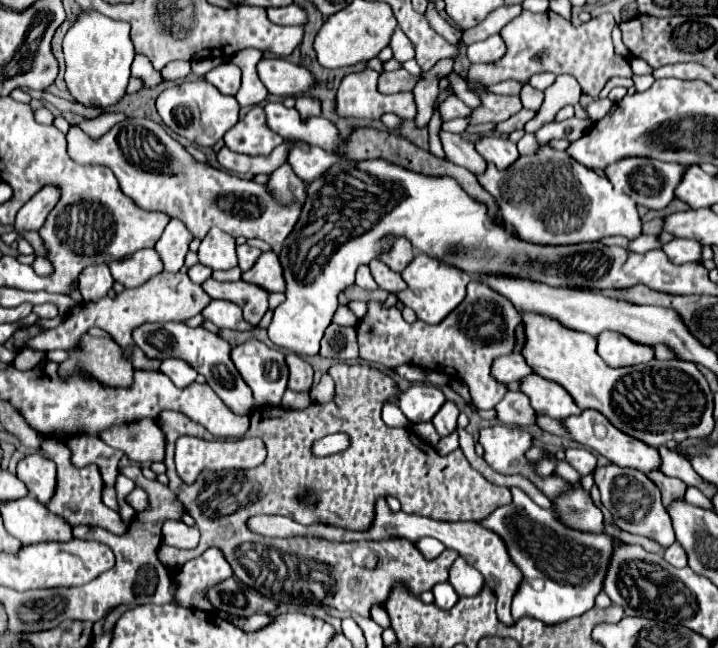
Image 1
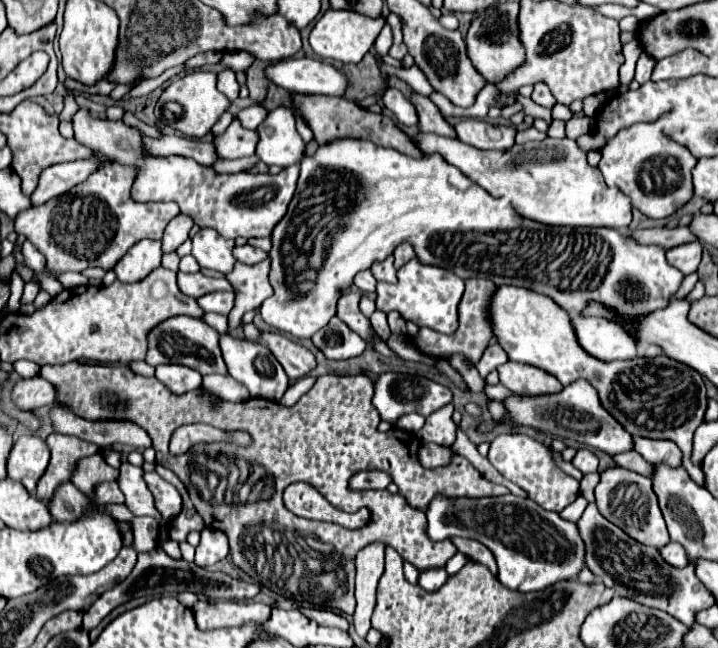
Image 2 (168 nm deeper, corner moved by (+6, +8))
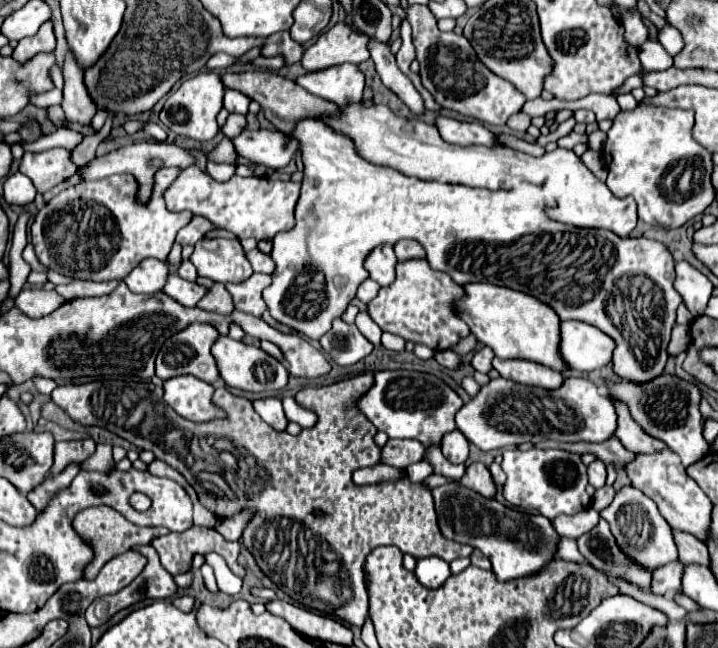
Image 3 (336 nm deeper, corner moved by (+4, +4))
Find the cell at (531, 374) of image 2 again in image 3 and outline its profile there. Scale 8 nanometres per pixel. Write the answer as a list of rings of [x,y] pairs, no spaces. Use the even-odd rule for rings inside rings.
[[[494,358],[492,366],[500,372],[500,376],[504,378],[512,378],[520,384],[528,384],[528,386],[540,386],[546,390],[552,390],[556,386],[560,386],[562,376],[552,370],[552,368],[544,368],[536,362],[528,362],[528,360],[502,360],[502,358]]]

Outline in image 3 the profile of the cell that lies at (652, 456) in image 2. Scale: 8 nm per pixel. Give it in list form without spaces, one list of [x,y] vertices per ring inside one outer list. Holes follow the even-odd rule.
[[[612,398],[612,404],[618,412],[618,428],[616,428],[616,438],[620,438],[620,442],[634,454],[654,454],[658,450],[664,450],[666,446],[658,440],[652,438],[650,434],[644,434],[644,430],[640,430],[640,426],[636,426],[636,422],[632,422],[632,416],[628,414],[628,406],[624,406],[624,402],[618,402]]]

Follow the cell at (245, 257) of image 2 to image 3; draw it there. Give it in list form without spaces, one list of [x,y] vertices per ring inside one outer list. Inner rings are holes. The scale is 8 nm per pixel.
[[[256,248],[256,250],[252,250],[252,252],[248,252],[246,256],[248,256],[248,260],[250,260],[250,264],[252,264],[254,272],[262,272],[262,274],[272,274],[272,272],[274,272],[274,268],[276,268],[276,264],[272,262],[272,258],[270,258],[268,254],[260,252],[258,248]]]

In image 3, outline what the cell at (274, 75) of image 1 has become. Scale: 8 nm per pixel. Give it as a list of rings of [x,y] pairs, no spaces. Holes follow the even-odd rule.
[[[352,64],[332,66],[328,70],[304,74],[296,82],[310,94],[336,102],[340,106],[348,98],[354,102],[360,102],[362,90],[364,90],[364,74],[360,72],[358,66],[352,66]]]

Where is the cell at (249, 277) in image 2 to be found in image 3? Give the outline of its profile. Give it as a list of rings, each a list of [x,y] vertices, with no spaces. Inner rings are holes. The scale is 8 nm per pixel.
[[[252,274],[240,284],[226,284],[228,292],[234,298],[234,308],[254,316],[262,316],[262,312],[266,310],[266,304],[262,300],[262,290],[266,286],[270,286],[270,276],[266,274]]]

